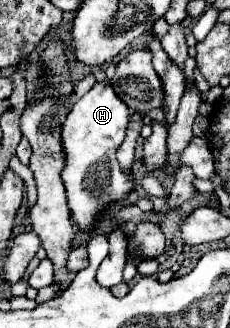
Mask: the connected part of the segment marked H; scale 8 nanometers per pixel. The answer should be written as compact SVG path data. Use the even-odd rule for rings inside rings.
M96 83L84 97L80 97L66 117L62 127L62 145L66 153L66 167L62 181L68 193L68 205L76 225L82 231L94 227L96 215L112 201L120 201L134 189L132 175L126 175L118 161L116 149L124 141L128 125L128 107L114 93L110 83Z

